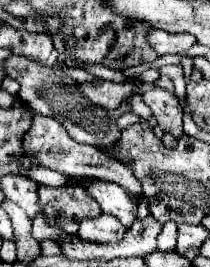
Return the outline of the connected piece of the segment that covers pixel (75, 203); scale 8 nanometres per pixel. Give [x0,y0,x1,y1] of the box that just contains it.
[38,185,102,235]

